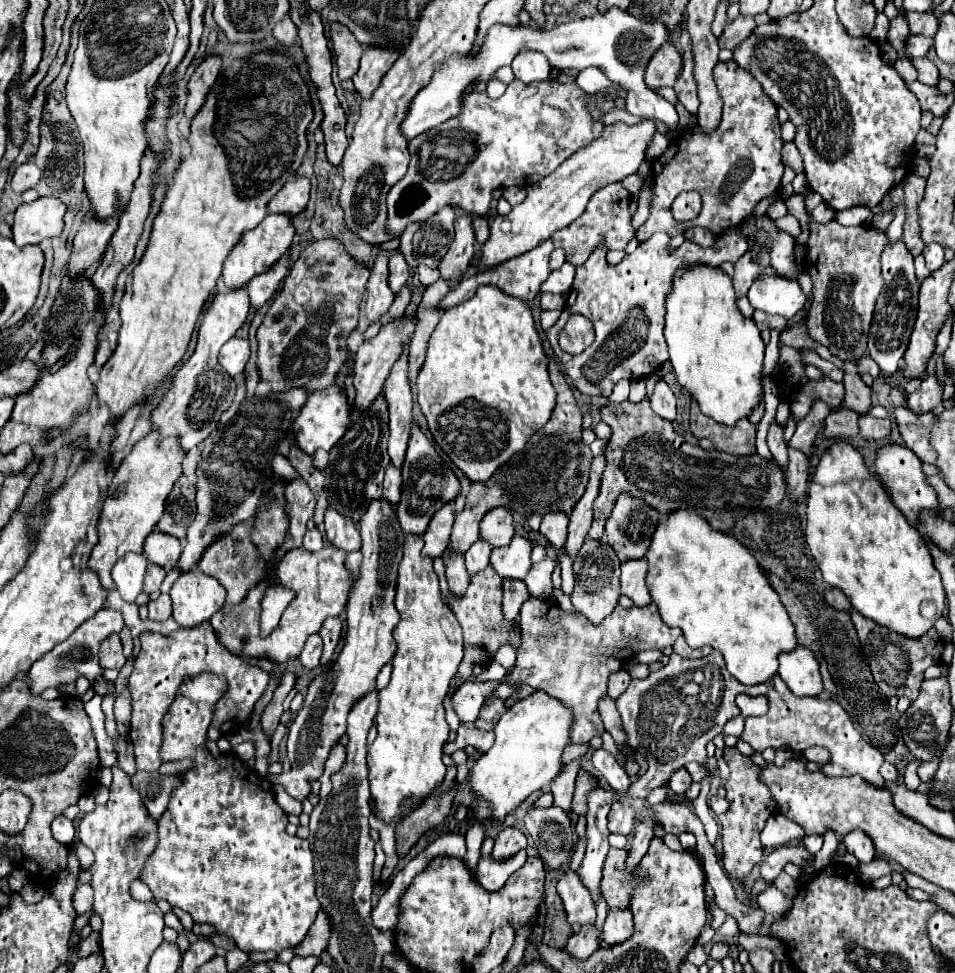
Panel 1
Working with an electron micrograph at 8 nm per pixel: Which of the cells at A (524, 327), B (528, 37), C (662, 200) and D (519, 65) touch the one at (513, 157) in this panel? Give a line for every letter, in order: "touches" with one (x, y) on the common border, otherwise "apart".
A: apart
B: touches (442, 122)
C: apart
D: touches (530, 82)

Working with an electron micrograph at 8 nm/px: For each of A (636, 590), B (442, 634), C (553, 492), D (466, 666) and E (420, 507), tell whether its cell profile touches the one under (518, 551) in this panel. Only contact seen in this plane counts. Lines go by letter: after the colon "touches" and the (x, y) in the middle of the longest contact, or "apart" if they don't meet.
A: apart
B: apart
C: apart
D: touches (495, 571)
E: apart

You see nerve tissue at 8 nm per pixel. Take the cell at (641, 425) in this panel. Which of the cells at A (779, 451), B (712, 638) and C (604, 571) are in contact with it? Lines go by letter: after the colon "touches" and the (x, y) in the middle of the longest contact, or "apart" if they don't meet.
A: touches (778, 463)
B: touches (699, 516)
C: touches (596, 539)

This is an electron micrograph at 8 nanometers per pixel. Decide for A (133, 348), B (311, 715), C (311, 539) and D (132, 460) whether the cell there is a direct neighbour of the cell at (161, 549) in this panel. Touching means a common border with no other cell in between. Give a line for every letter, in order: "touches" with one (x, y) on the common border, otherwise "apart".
A: apart
B: apart
C: apart
D: touches (145, 539)

